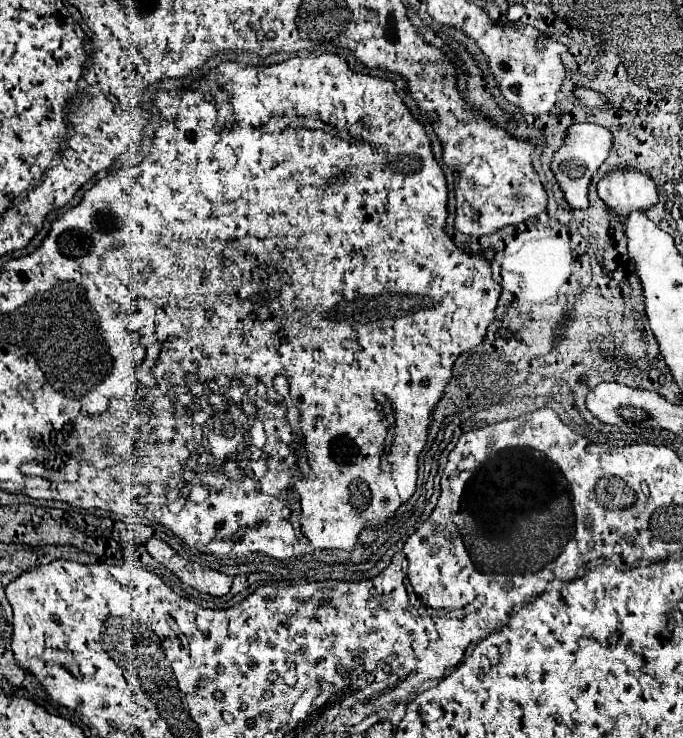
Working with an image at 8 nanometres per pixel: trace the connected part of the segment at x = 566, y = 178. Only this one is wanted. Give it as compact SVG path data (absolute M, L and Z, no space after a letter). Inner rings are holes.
M574 124L568 130L568 138L566 138L564 146L556 152L556 156L552 160L552 172L556 174L556 180L560 182L560 188L566 196L566 202L572 208L588 208L588 186L592 182L594 172L608 158L612 142L614 142L612 132L598 124Z

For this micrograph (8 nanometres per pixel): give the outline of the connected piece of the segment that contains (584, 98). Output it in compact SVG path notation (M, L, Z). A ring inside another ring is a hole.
M574 88L574 94L576 94L576 98L584 104L584 106L588 106L588 108L606 108L606 106L610 106L610 102L606 102L598 92L594 92L594 90L588 90L588 88Z

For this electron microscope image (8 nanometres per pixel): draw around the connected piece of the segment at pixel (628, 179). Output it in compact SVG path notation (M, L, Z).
M636 170L610 172L598 184L598 196L622 224L632 212L646 212L648 208L658 204L656 184L648 174Z

